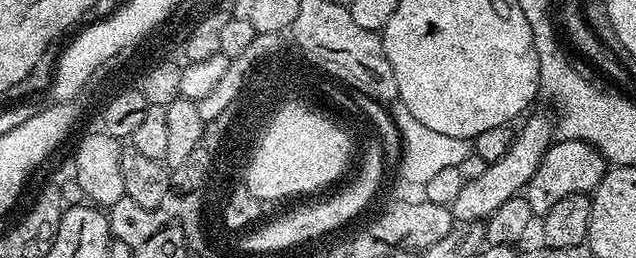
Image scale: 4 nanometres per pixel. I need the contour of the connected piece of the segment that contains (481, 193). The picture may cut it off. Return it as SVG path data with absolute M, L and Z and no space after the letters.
M544 115L527 119L523 120L524 128L515 132L512 150L506 153L506 157L502 157L502 161L490 163L486 173L482 173L482 177L462 185L462 190L459 191L458 197L454 197L450 208L456 223L487 221L505 201L510 201L510 197L521 194L527 188L530 177L534 177L534 169L538 169L546 149L554 142L554 135L550 130L550 119Z

